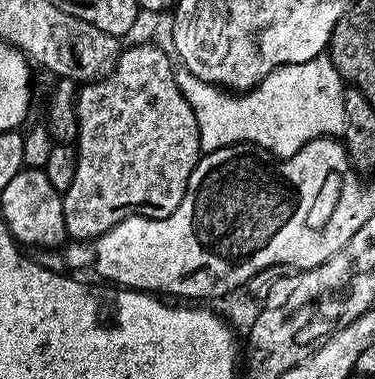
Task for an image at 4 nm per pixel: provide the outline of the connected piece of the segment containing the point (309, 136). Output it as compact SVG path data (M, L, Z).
M327 54L277 67L257 87L243 93L204 83L183 69L177 70L176 80L186 101L190 101L190 109L194 109L204 153L232 143L254 143L269 156L287 157L310 141L339 136L344 129L346 83Z

